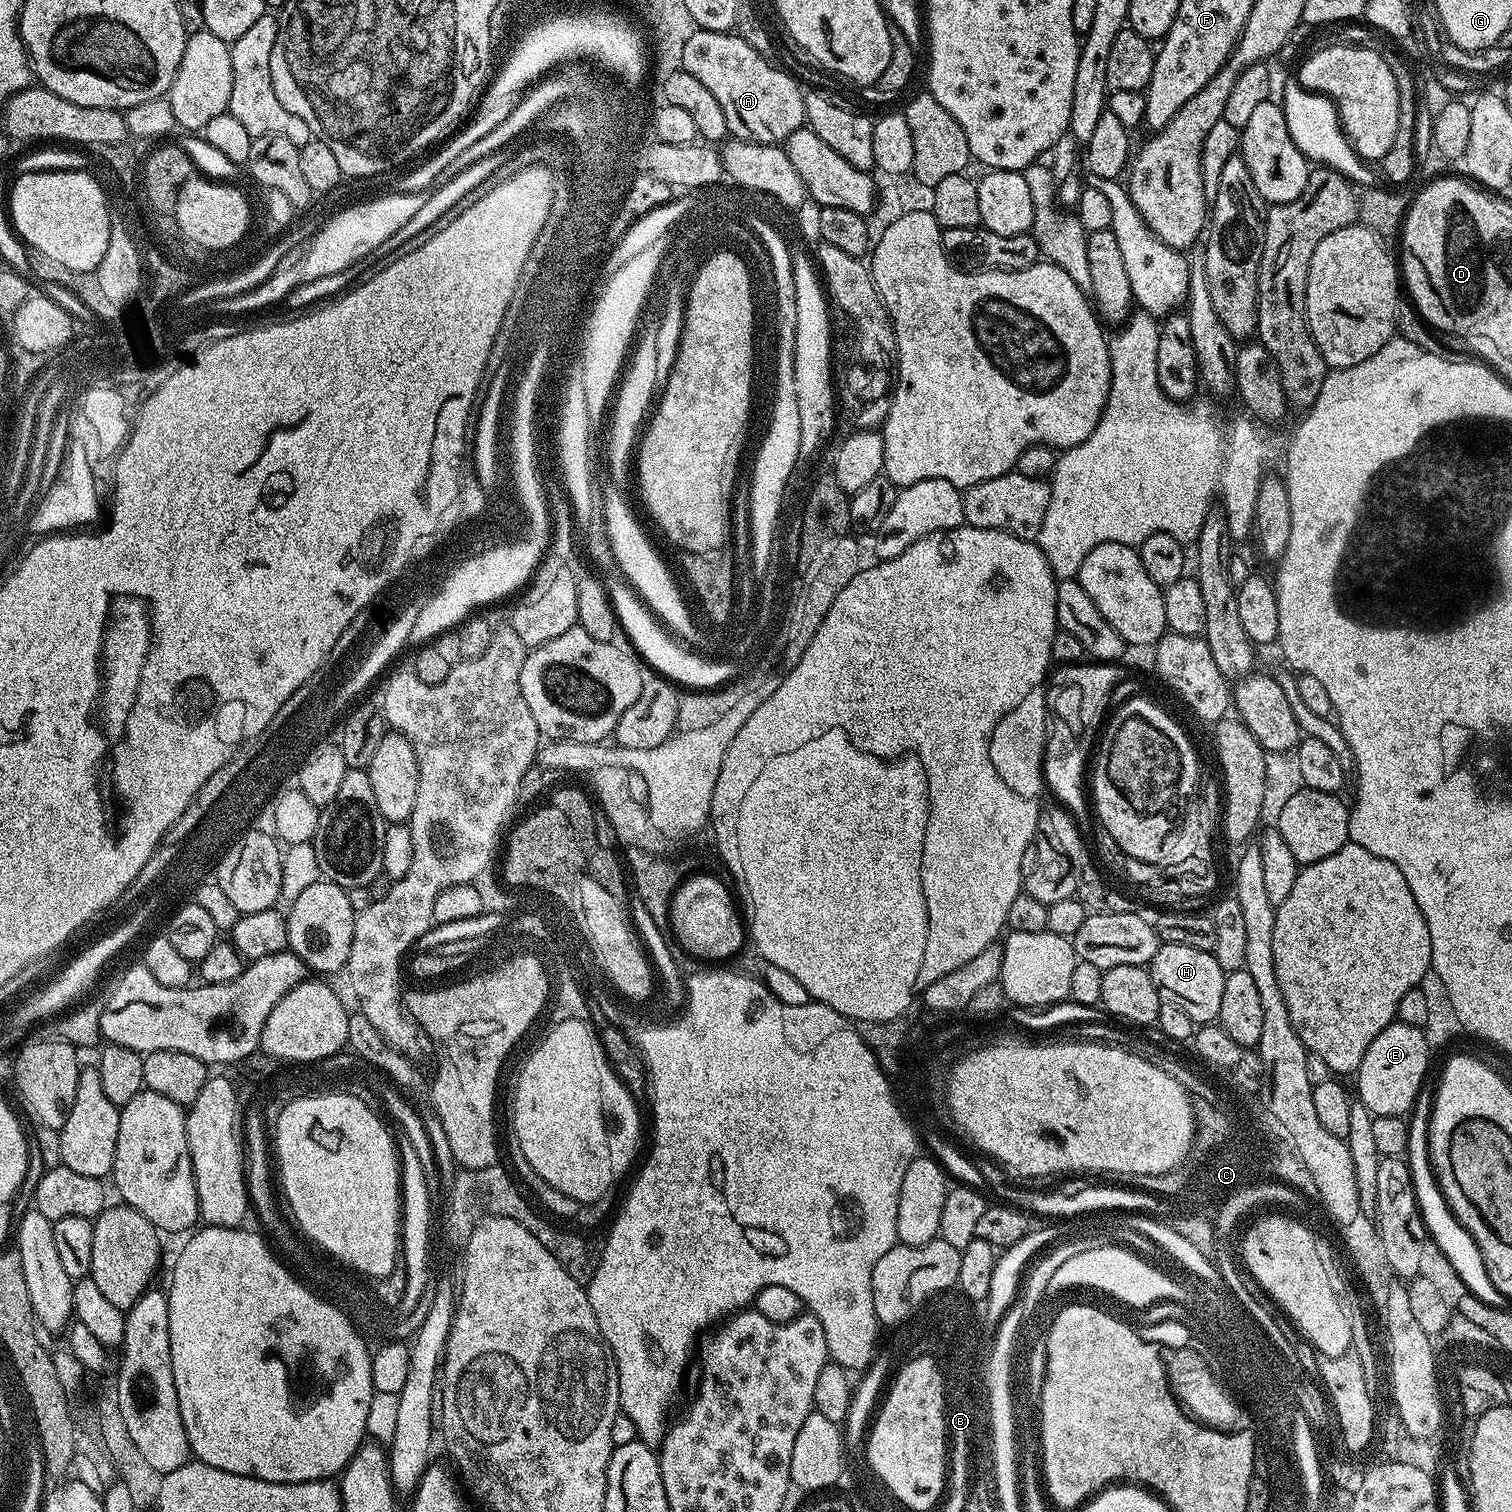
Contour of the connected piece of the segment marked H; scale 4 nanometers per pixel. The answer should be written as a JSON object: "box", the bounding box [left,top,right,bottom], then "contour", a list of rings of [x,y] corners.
{"box":[1150,943,1226,1026],"contour":[[[1161,943],[1152,959],[1150,971],[1163,1003],[1178,1006],[1178,1010],[1186,1010],[1186,1014],[1190,1014],[1197,1025],[1204,1024],[1200,1026],[1219,1021],[1226,973],[1222,966],[1218,966],[1211,952],[1194,950],[1194,946]]]}

